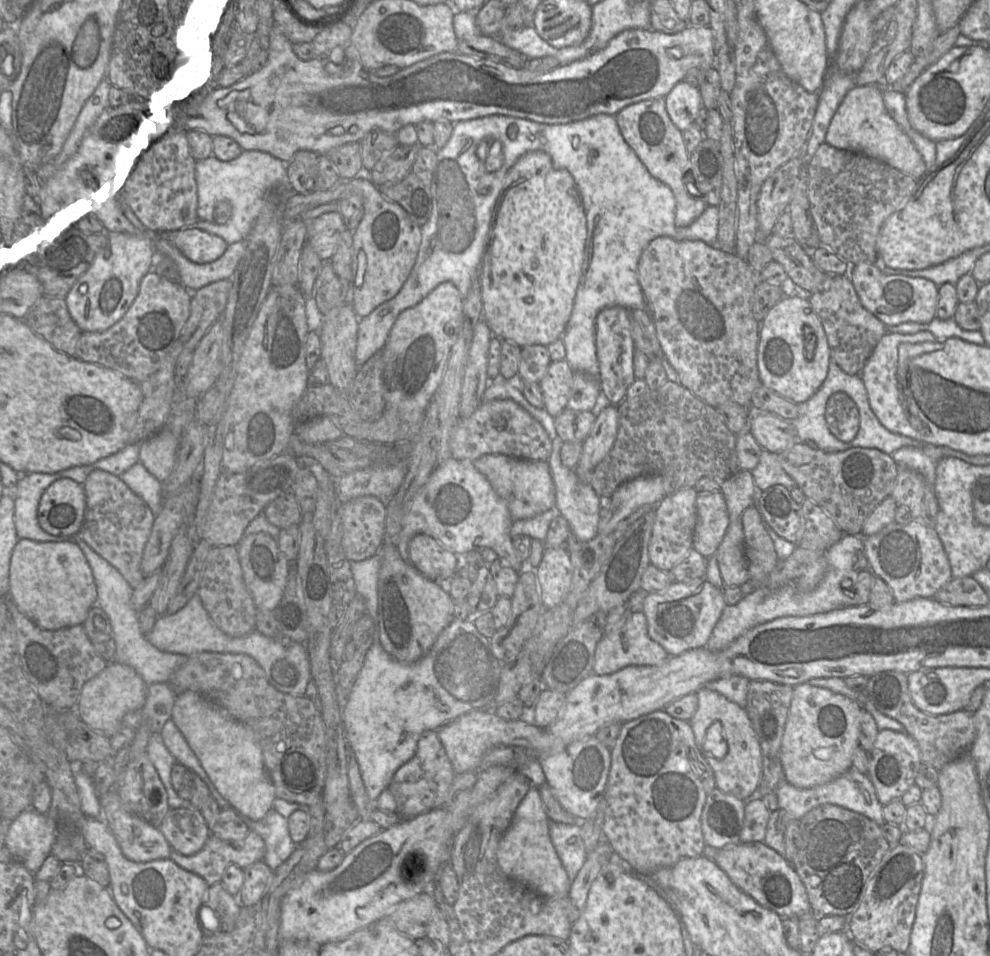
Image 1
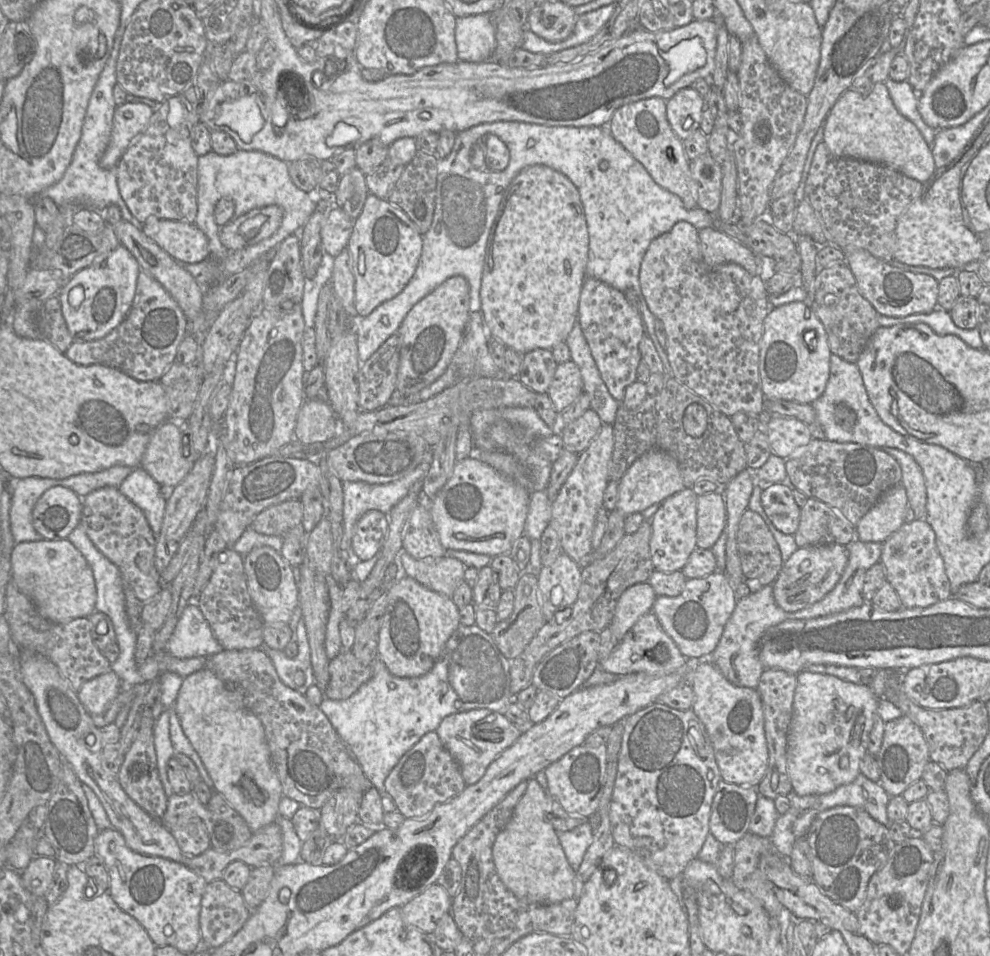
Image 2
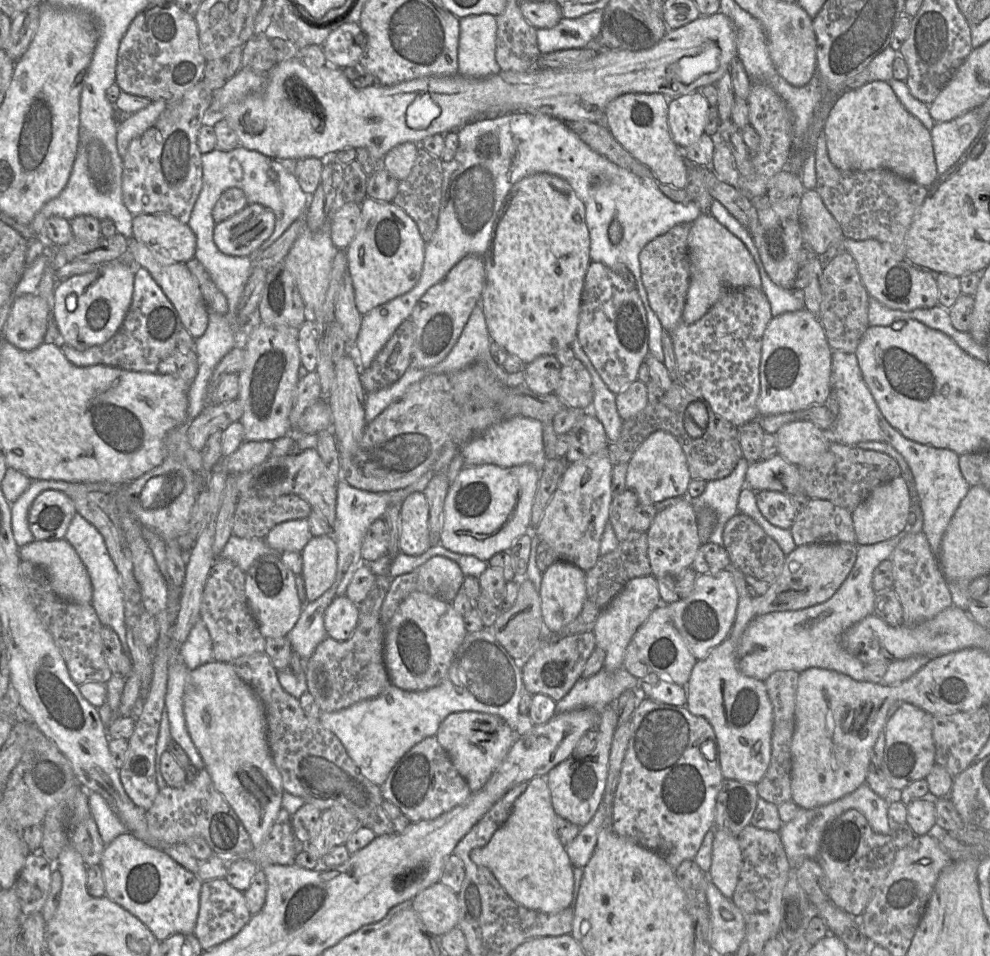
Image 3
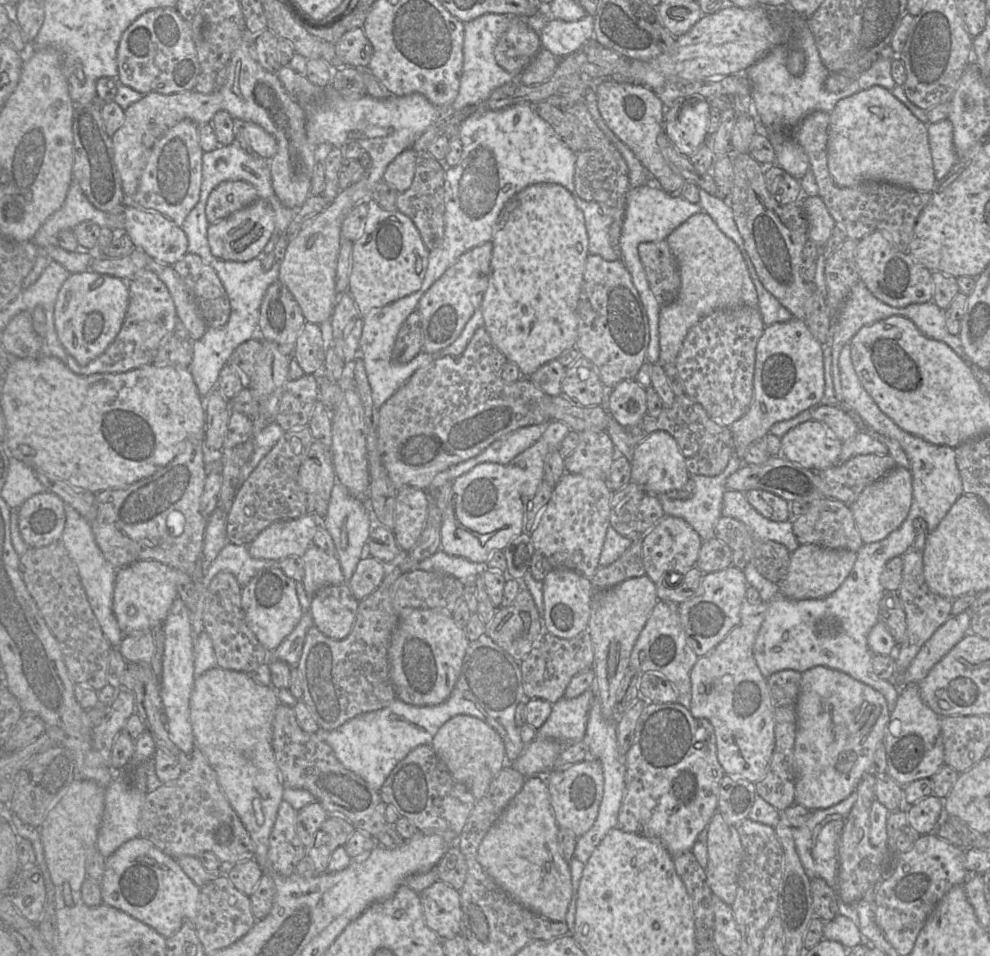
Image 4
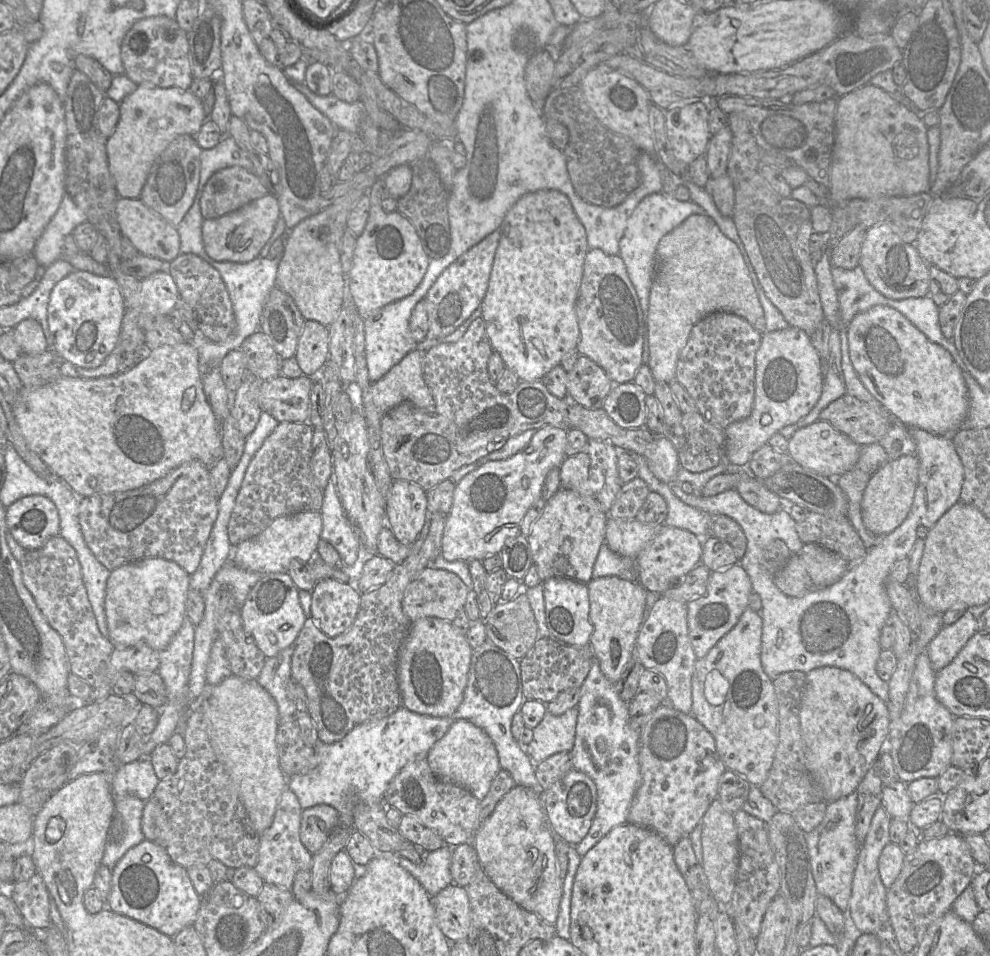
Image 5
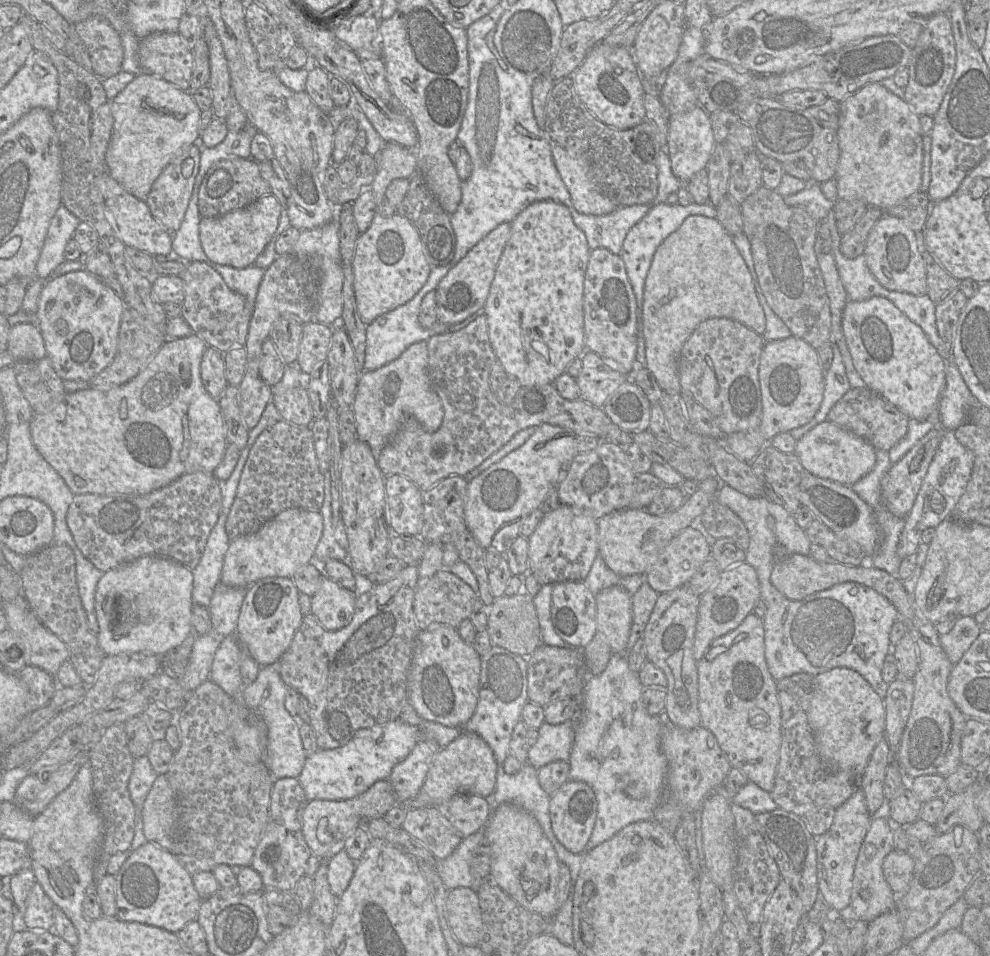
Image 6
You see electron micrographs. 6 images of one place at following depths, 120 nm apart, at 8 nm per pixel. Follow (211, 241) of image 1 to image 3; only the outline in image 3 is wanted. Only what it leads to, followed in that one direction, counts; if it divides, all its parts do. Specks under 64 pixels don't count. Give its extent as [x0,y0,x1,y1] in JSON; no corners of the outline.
[133,214,196,263]

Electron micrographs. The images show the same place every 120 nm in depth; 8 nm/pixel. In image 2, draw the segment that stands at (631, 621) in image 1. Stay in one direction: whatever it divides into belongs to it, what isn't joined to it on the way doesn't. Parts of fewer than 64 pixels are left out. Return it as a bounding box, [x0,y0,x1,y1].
[599,611,688,676]

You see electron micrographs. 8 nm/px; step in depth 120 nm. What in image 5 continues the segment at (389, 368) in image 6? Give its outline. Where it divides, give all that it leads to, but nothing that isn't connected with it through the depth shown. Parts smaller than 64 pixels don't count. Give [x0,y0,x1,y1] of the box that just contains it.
[362,349,435,416]

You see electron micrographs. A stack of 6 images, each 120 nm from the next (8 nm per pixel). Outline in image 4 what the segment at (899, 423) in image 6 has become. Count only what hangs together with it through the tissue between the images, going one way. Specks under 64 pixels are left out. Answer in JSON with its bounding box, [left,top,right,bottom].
[811,404,860,442]

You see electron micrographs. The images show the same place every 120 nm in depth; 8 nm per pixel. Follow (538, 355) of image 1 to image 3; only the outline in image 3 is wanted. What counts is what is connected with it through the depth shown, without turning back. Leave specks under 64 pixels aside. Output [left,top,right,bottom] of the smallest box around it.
[524,355,562,394]

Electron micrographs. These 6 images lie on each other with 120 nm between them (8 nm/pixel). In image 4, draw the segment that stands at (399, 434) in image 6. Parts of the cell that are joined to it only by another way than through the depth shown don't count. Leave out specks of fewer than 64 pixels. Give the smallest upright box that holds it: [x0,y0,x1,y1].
[378,326,552,490]

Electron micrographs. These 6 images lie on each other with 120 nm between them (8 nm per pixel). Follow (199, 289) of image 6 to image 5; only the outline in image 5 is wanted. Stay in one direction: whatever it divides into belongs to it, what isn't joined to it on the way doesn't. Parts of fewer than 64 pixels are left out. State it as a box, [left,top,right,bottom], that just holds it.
[169,254,236,342]

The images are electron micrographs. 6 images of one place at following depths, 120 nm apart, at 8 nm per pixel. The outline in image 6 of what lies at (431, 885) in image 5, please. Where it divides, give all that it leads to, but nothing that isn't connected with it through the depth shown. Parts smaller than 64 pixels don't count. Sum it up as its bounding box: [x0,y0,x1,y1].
[436,830,490,892]

